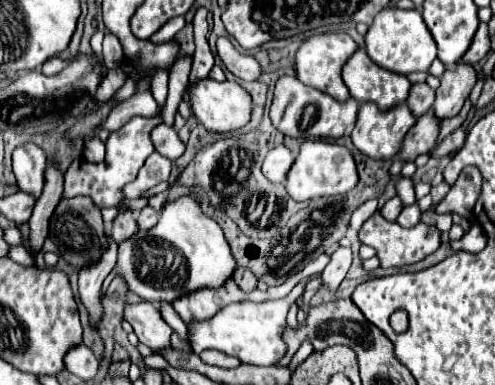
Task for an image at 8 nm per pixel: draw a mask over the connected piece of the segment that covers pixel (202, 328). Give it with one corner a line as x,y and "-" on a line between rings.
312,275
299,282
293,291
277,301
265,301
265,303
253,303
253,301
241,301
241,303
231,303
223,307
213,319
197,325
189,325
191,331
191,345
193,351
199,355
203,349
217,349
225,351
227,355
239,357
243,363
255,363
255,365
277,365
285,353
287,345
283,341
285,333
285,317
289,307
301,297
309,281
318,278
320,275

